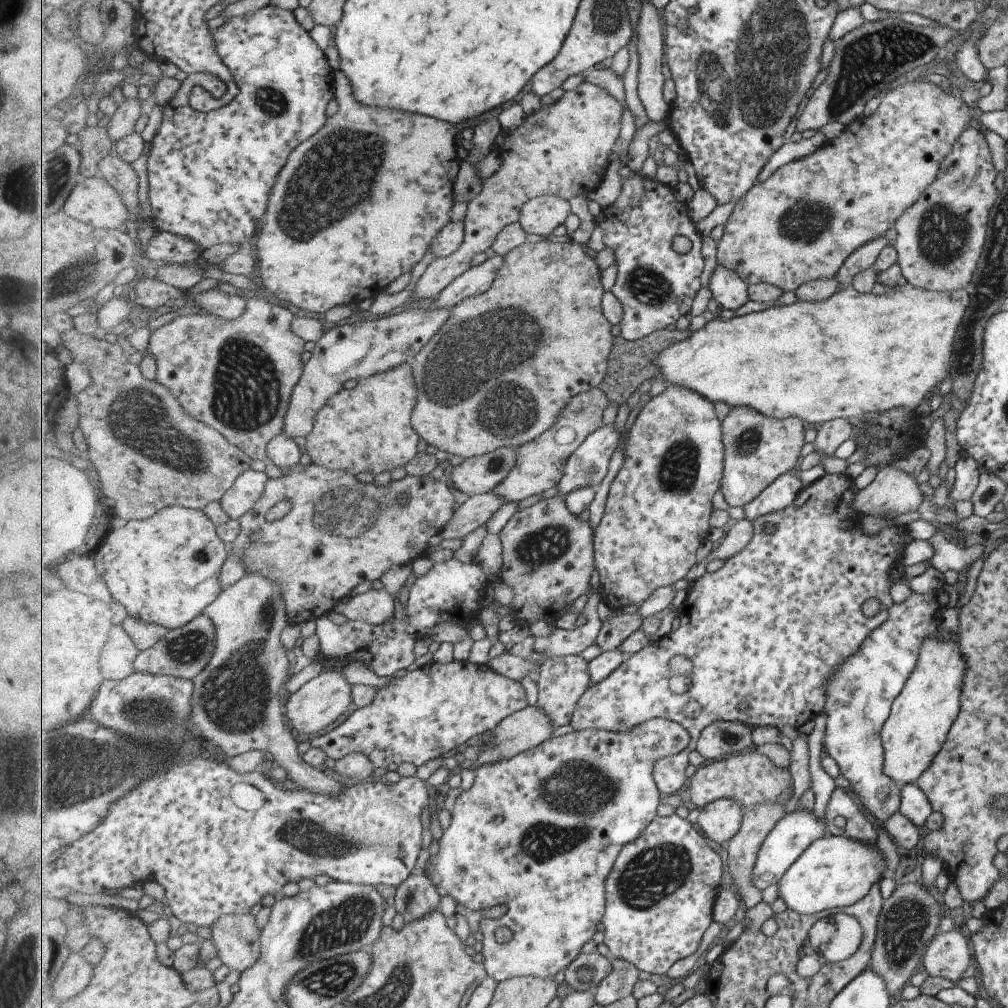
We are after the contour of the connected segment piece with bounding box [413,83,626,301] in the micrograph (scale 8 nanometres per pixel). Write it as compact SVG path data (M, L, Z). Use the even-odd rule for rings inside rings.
M583 83L575 90L567 92L553 106L543 107L539 112L530 114L523 126L509 132L500 151L503 160L501 169L485 182L480 188L480 196L469 204L465 217L467 236L464 245L452 256L436 258L427 268L427 272L421 277L413 292L416 300L433 301L436 296L441 296L446 288L472 268L473 258L476 258L480 252L485 253L486 250L493 248L500 234L508 226L521 222L523 209L531 203L531 200L535 200L538 196L553 195L569 201L577 196L588 198L592 192L598 190L607 177L610 158L614 154L618 138L622 136L624 112L626 112L625 106L610 90L598 84Z

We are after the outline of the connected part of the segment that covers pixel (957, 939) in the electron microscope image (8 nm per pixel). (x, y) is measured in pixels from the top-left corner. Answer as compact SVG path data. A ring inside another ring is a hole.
M958 930L938 932L926 947L922 967L930 977L959 982L972 962L970 948L971 943Z

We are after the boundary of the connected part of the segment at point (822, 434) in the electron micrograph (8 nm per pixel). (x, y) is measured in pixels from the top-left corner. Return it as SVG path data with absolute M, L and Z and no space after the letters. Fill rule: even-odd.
M836 418L828 420L817 426L818 436L814 441L815 452L824 456L833 456L836 449L846 440L852 438L855 428L849 422L849 418Z

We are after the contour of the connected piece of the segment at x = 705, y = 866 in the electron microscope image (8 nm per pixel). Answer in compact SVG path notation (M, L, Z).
M678 814L666 818L656 816L656 820L652 822L651 826L648 826L644 835L640 836L639 840L630 844L620 854L615 871L612 872L611 879L609 879L607 883L607 912L606 916L604 916L604 934L605 943L609 948L610 956L618 960L628 960L628 962L636 964L636 966L640 968L640 971L646 971L647 973L655 975L667 975L668 972L670 972L670 968L672 968L678 960L688 958L688 956L694 956L694 954L700 950L702 940L704 940L708 928L715 922L714 910L718 898L723 892L722 878L724 878L724 872L726 871L726 860L722 859L722 856L718 853L719 852L716 852L716 850L712 848L712 844L708 842L706 834L700 832L700 830L696 830L696 826L694 826L694 823L690 822L690 820L682 818L682 816L678 816Z

